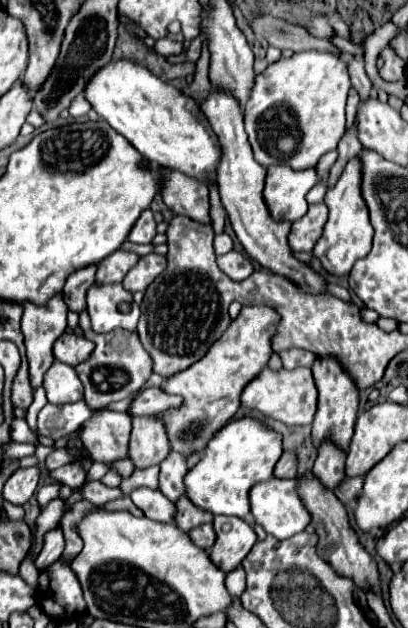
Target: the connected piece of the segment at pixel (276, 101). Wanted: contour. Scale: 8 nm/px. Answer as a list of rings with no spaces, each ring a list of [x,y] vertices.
[[[311,49],[267,65],[267,69],[255,77],[251,99],[245,105],[245,131],[249,135],[255,159],[263,167],[269,165],[289,165],[293,169],[315,167],[325,153],[337,149],[337,143],[345,135],[347,125],[345,103],[349,89],[351,89],[349,65],[343,61],[341,53]]]

